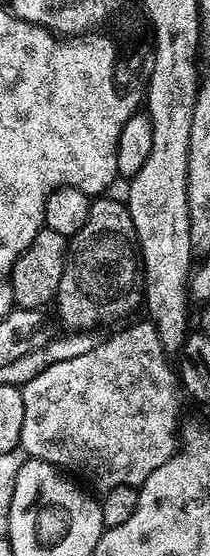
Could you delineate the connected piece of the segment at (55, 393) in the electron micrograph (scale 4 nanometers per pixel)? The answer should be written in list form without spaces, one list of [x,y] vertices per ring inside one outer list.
[[[142,321],[123,328],[110,339],[102,338],[97,347],[91,349],[91,353],[83,353],[83,357],[71,357],[71,361],[59,361],[59,365],[43,369],[35,381],[27,381],[21,388],[23,427],[20,450],[30,459],[42,459],[78,480],[94,483],[101,493],[119,485],[140,488],[179,446],[179,379],[165,359],[168,359],[167,352],[159,341],[155,325]]]

